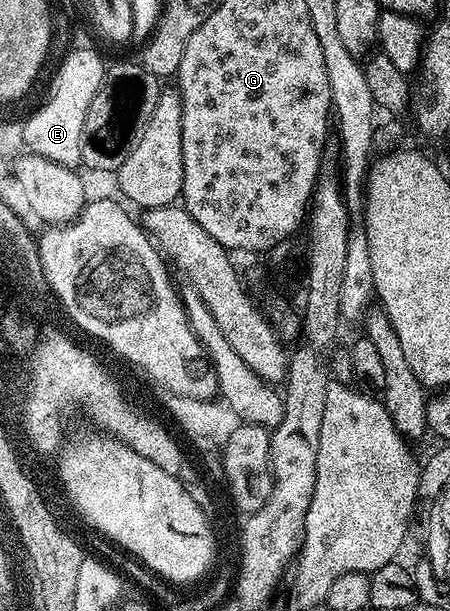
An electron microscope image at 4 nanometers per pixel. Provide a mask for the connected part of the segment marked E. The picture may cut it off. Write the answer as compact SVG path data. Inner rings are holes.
M73 47L48 85L44 105L29 120L23 121L23 147L42 158L50 158L50 162L76 168L82 154L82 126L86 122L86 110L90 110L90 102L94 102L94 94L98 94L105 71L106 63L94 49Z

